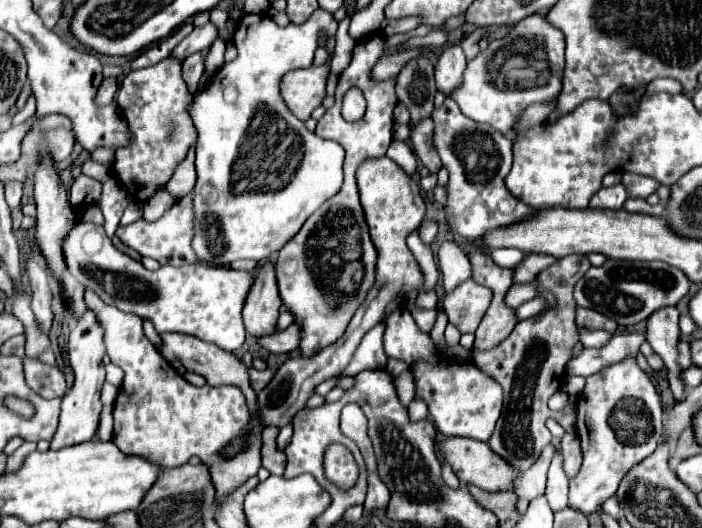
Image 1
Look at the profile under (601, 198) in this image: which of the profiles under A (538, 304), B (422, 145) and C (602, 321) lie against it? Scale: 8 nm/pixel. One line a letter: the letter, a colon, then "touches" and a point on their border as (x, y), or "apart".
A: apart
B: apart
C: apart

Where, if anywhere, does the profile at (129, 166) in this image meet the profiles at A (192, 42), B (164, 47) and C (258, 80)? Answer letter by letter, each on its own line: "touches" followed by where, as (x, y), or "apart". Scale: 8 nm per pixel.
A: touches (175, 58)
B: touches (150, 64)
C: touches (192, 120)

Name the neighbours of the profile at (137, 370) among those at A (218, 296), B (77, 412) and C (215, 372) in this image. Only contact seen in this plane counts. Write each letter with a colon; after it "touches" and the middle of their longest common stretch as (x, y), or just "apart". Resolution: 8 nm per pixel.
A: touches (112, 304)
B: touches (101, 327)
C: touches (239, 388)

